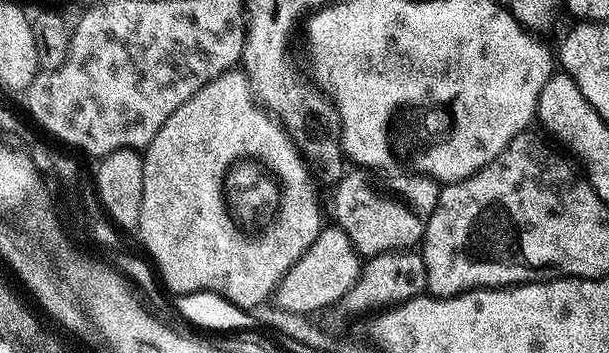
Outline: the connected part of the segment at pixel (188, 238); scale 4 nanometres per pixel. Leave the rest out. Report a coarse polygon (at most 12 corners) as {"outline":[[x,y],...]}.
{"outline":[[235,68],[145,147],[136,234],[175,295],[253,311],[323,228]]}

